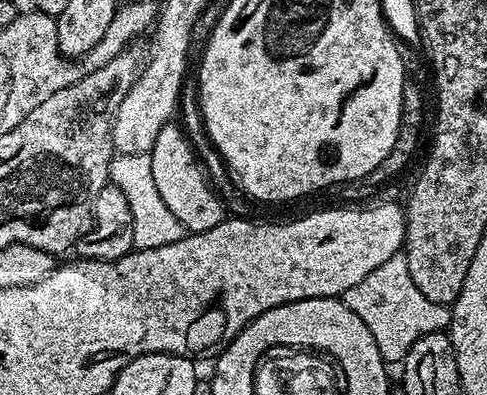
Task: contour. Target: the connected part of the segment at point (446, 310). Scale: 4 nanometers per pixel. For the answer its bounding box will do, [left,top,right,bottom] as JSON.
[340,252,451,364]

